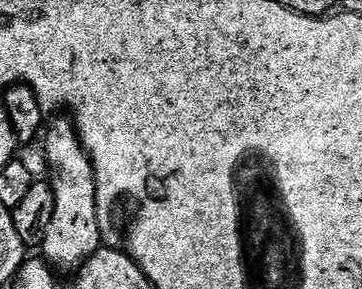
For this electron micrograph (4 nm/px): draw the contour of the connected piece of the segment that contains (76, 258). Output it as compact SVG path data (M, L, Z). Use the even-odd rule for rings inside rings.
M60 115L53 121L56 122L47 126L42 137L44 153L48 156L49 163L56 168L56 174L50 177L51 187L56 192L54 219L50 219L50 227L46 230L42 257L57 270L76 271L102 248L100 212L96 202L96 176L92 158L84 149L80 135L76 132L75 120L68 115Z

